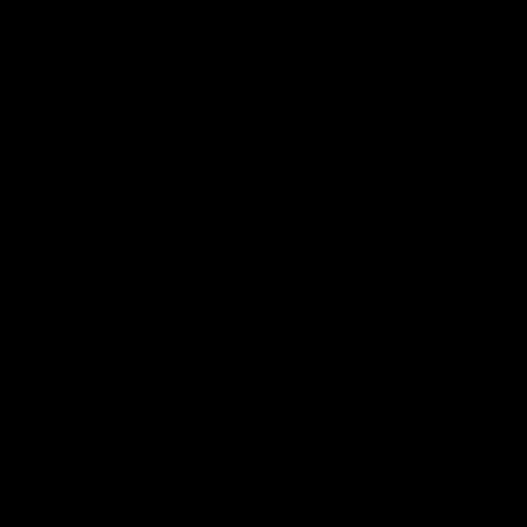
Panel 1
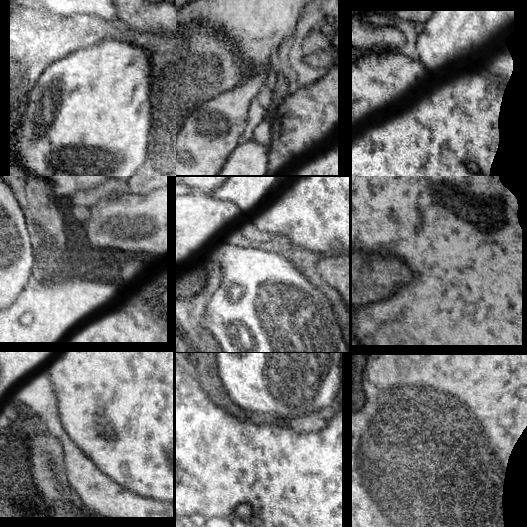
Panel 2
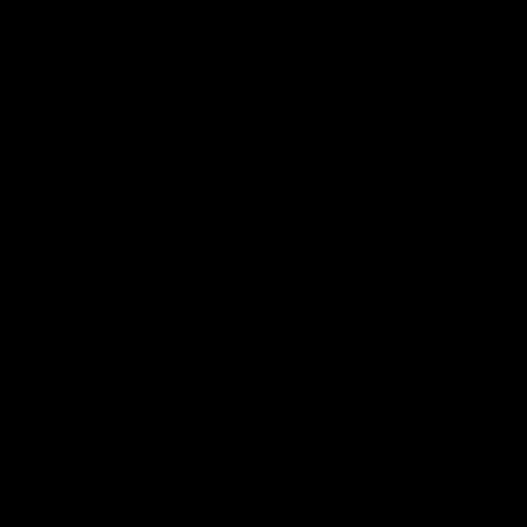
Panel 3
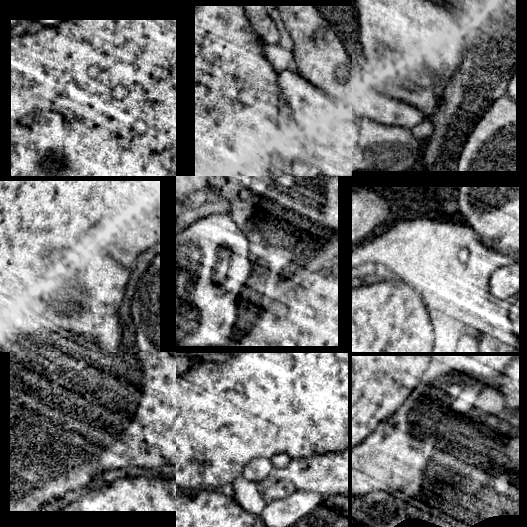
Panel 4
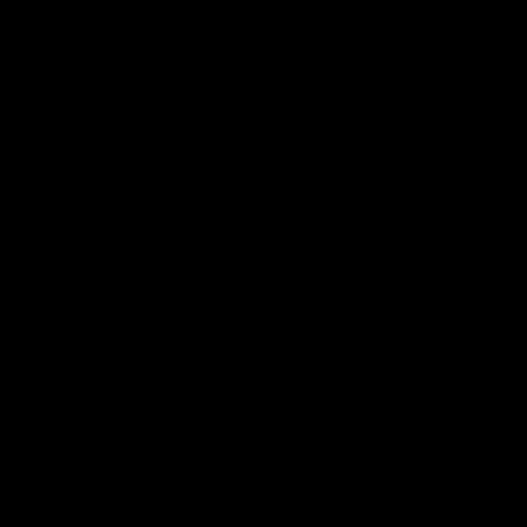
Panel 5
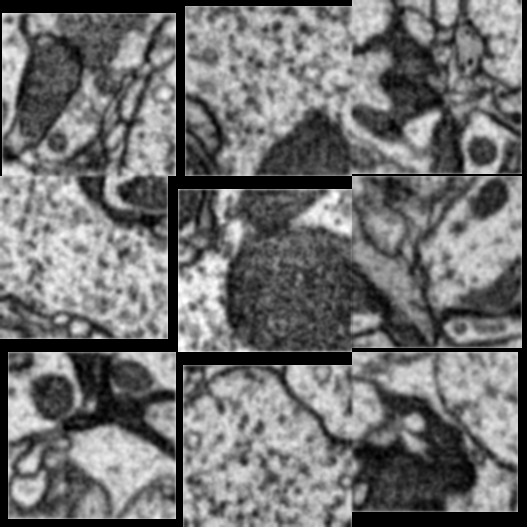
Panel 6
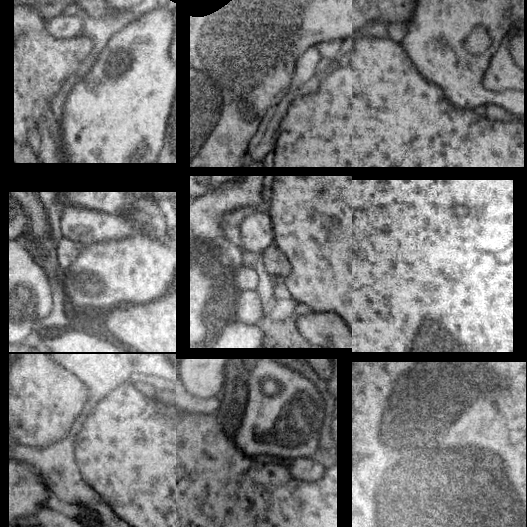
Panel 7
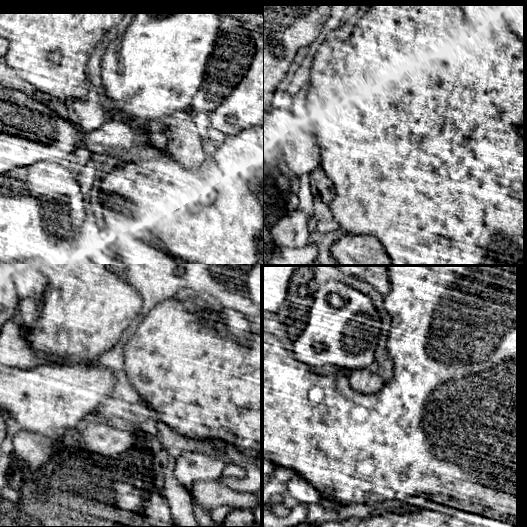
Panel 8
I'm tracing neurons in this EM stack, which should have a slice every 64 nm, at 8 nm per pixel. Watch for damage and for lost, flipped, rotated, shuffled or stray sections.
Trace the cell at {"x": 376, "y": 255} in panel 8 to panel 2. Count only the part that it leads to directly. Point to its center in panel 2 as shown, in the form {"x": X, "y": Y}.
{"x": 361, "y": 278}

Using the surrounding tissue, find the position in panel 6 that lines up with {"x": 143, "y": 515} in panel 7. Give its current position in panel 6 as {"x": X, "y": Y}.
{"x": 504, "y": 442}

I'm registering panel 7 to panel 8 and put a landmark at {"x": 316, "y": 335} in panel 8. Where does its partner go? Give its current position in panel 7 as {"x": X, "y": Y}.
{"x": 255, "y": 424}

